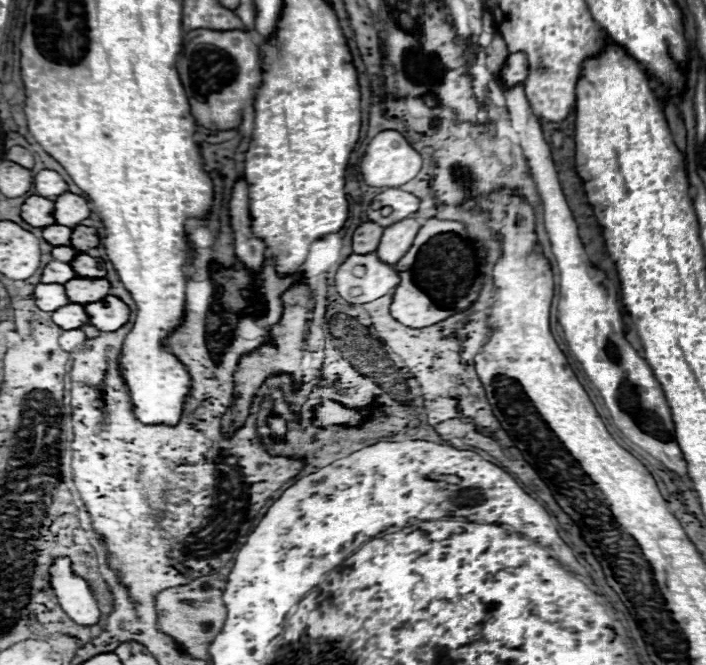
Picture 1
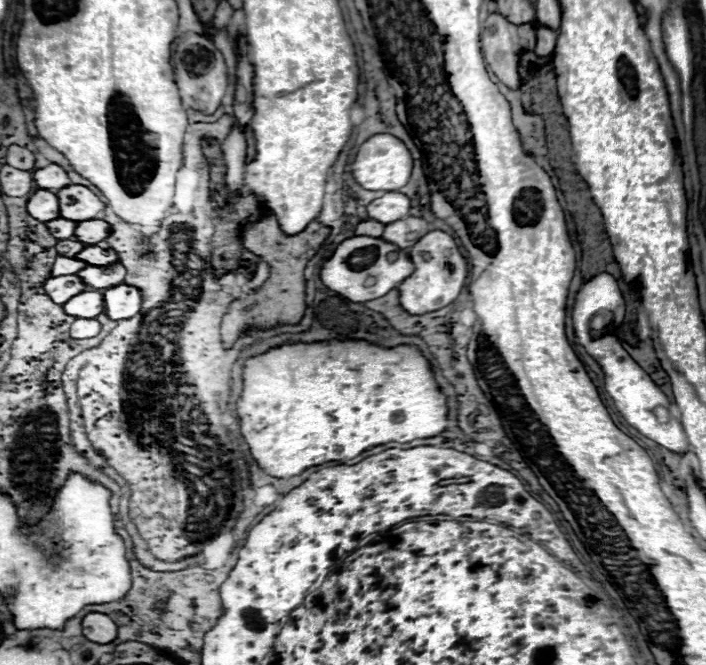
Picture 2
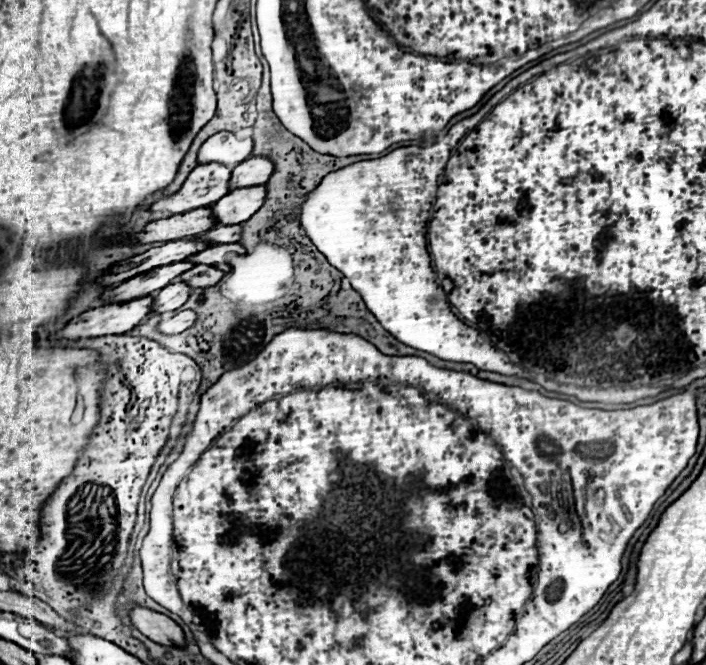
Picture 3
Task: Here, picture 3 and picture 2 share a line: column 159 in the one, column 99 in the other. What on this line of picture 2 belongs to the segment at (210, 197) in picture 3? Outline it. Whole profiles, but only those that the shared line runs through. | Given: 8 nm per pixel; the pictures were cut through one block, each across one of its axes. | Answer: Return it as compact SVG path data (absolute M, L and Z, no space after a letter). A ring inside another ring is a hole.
M72 184L68 188L62 188L62 192L56 192L56 196L60 204L60 218L72 222L92 220L98 216L100 210L104 210L104 204L86 186Z

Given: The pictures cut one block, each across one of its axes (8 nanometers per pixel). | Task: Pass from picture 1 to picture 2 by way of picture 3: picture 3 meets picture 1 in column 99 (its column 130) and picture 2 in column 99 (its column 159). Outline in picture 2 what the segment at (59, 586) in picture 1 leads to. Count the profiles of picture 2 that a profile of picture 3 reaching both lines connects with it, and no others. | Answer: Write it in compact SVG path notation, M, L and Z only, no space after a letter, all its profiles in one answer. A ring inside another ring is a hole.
M90 612L82 618L82 632L88 640L98 642L98 644L106 644L116 638L116 624L106 614Z

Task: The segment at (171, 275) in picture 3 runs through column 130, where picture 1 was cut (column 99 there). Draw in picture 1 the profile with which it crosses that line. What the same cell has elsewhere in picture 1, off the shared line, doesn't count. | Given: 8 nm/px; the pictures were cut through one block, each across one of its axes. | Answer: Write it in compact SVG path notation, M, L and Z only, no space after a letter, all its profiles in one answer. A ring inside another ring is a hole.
M74 278L64 284L70 302L90 304L108 296L110 282L106 278Z

